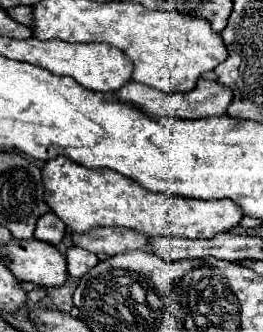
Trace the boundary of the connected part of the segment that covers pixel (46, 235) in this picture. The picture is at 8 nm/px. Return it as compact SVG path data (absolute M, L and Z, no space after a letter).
M48 212L36 222L34 238L56 246L64 238L64 232L66 232L66 226L62 224L62 220L54 212Z

